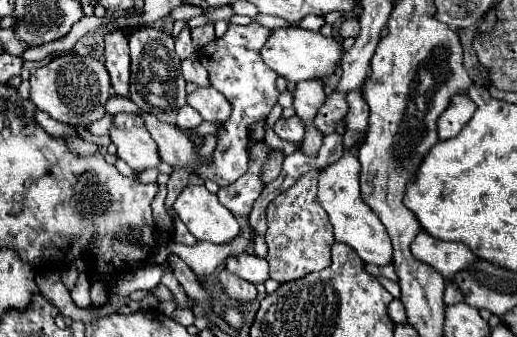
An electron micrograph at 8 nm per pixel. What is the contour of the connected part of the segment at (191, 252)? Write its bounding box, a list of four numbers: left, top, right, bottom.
[173,237,253,279]

